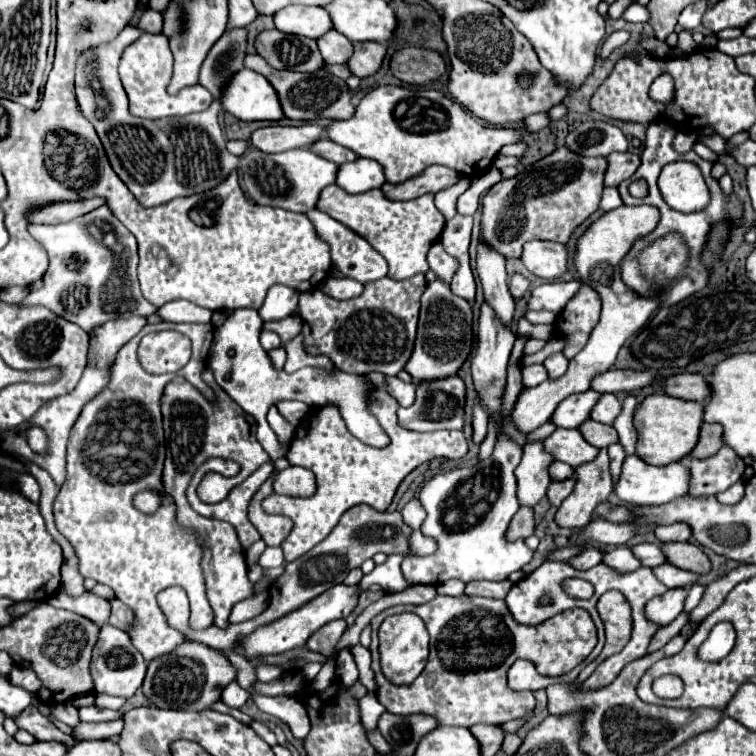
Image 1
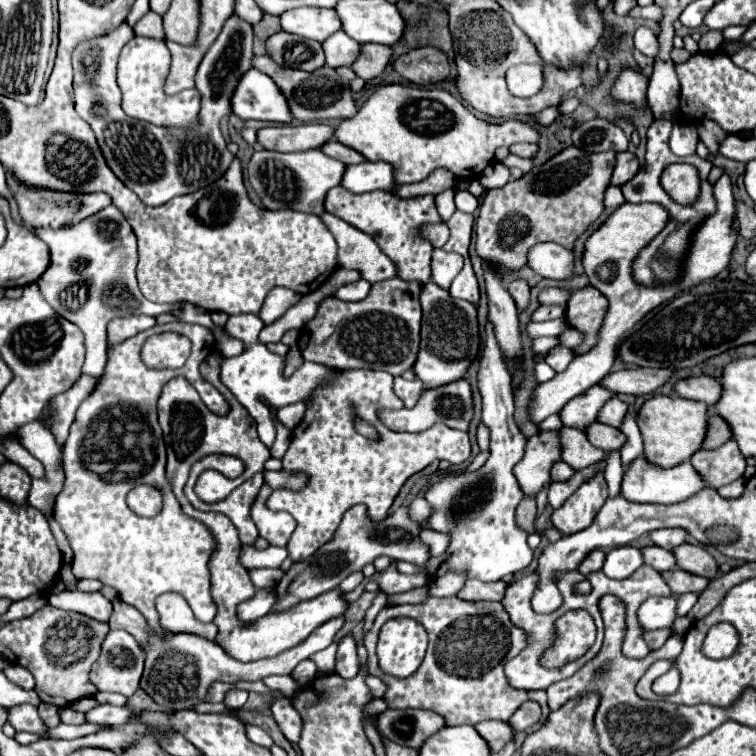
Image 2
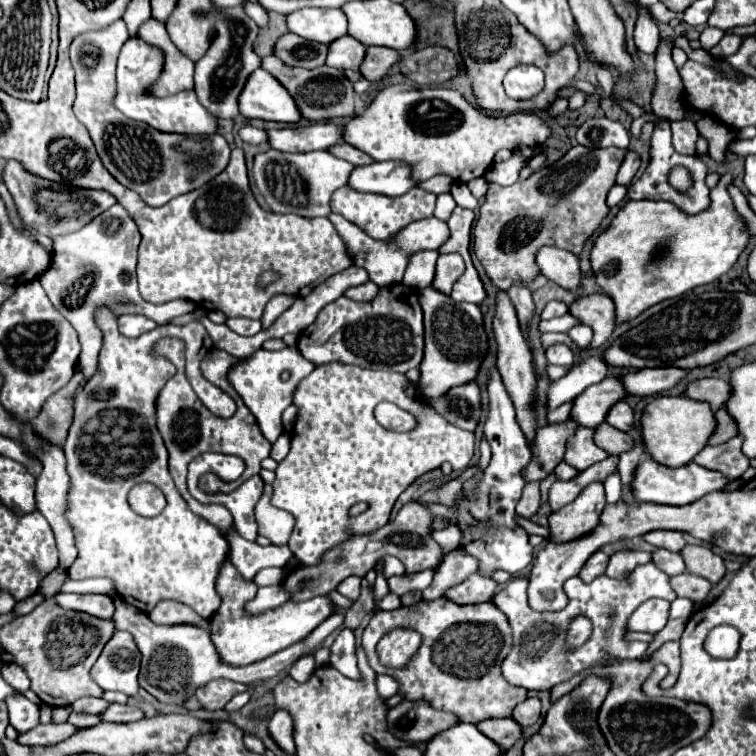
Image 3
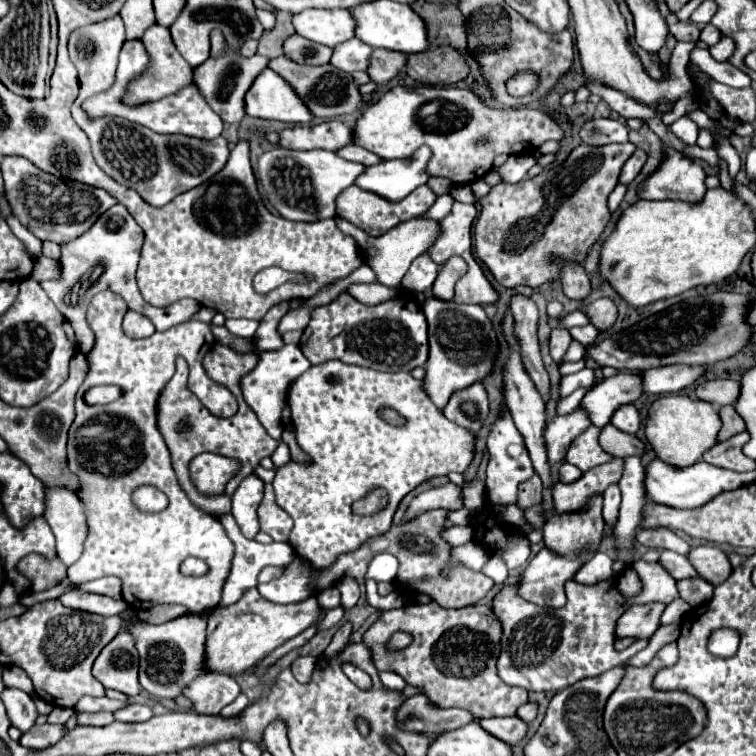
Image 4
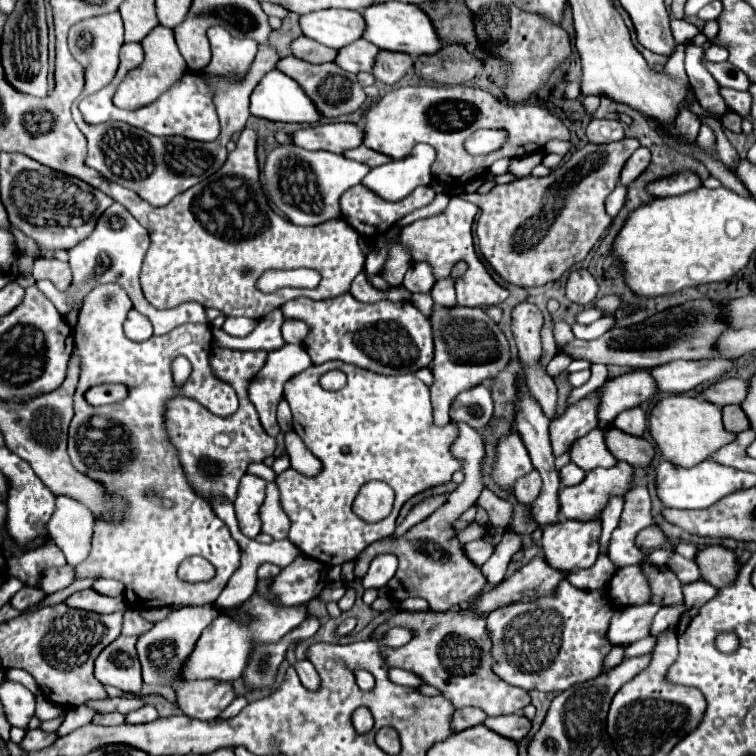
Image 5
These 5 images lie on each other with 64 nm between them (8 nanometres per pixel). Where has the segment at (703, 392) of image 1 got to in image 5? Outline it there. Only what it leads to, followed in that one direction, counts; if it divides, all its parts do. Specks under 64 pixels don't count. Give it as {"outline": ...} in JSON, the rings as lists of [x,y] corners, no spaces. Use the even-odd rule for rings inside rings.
{"outline":[[[724,378],[720,382],[714,382],[706,392],[706,400],[710,400],[712,404],[728,406],[728,404],[742,404],[744,396],[748,392],[748,382],[740,380],[740,378]]]}

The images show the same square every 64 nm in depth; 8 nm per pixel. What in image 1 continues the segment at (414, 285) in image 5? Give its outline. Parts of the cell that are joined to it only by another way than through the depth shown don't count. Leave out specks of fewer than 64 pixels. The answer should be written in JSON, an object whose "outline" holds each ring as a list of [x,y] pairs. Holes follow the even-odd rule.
{"outline":[[[332,184],[322,190],[318,210],[326,212],[328,216],[336,218],[356,234],[364,236],[388,260],[390,264],[388,276],[394,280],[406,280],[416,274],[428,272],[426,254],[444,228],[444,216],[436,210],[432,194],[424,194],[408,202],[392,202],[384,196],[382,190],[348,194]]]}

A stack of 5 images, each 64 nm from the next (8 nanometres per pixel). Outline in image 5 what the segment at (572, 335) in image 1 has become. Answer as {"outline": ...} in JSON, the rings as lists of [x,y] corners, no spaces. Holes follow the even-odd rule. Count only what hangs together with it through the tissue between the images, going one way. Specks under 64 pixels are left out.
{"outline":[[[608,294],[608,296],[600,298],[594,306],[596,306],[596,308],[600,308],[600,310],[604,310],[604,316],[612,316],[612,314],[614,314],[614,310],[616,310],[620,304],[622,304],[620,296],[616,296],[616,294]]]}

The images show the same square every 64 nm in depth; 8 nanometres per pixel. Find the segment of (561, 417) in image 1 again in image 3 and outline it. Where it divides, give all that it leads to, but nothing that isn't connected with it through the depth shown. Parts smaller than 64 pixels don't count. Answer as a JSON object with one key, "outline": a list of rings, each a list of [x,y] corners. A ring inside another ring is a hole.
{"outline":[[[620,376],[604,378],[600,384],[586,388],[576,398],[570,418],[580,422],[582,426],[598,428],[606,420],[606,414],[612,408],[612,404],[624,400],[626,396],[630,394],[624,392],[624,386],[620,384]]]}

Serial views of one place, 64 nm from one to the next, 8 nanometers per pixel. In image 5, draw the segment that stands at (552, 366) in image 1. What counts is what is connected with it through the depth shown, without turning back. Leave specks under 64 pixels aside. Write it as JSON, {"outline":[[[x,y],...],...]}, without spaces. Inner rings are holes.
{"outline":[[[558,322],[558,324],[554,324],[554,338],[556,338],[558,348],[564,346],[566,342],[570,342],[570,340],[574,338],[570,324],[566,324],[566,322]]]}

